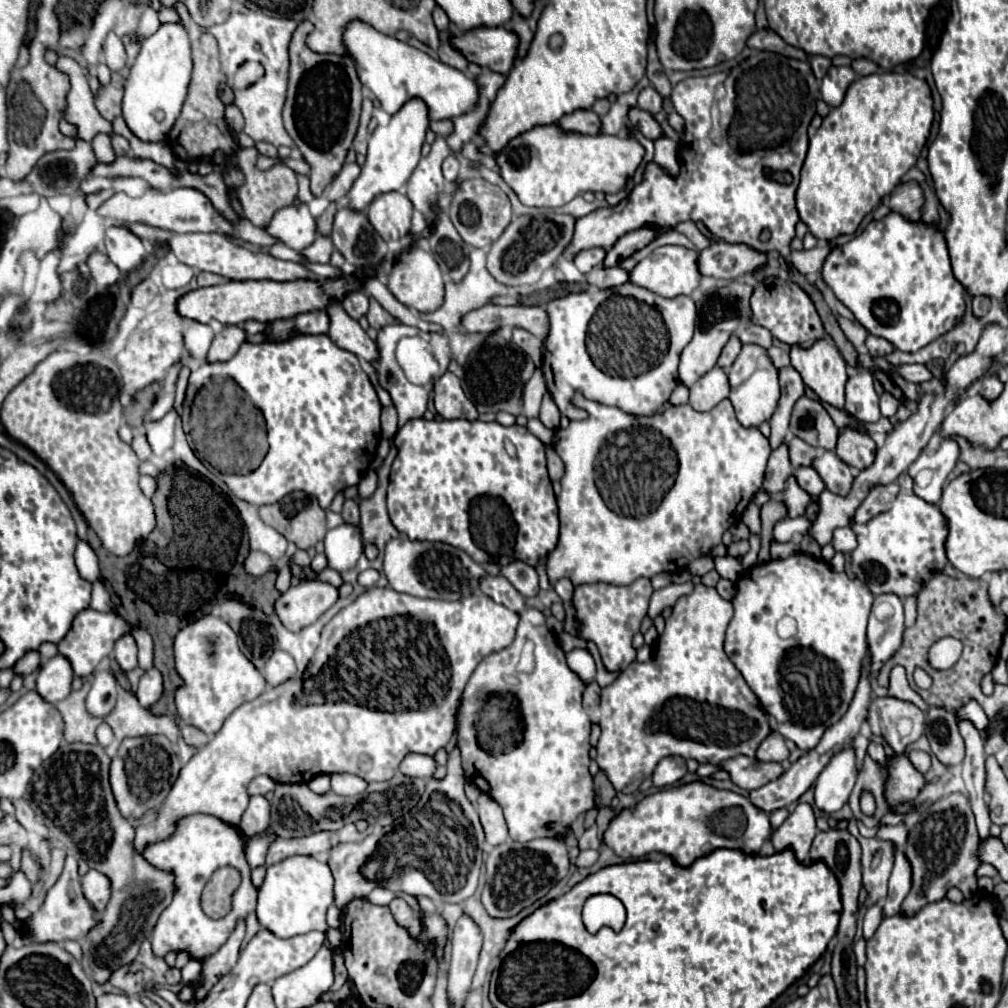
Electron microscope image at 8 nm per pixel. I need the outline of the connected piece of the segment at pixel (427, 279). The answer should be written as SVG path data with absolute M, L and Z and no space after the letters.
M413 244L403 248L393 262L391 274L389 274L389 290L393 292L393 296L403 302L405 306L411 306L419 312L431 312L437 310L444 300L445 288L443 288L443 276L439 270L439 264L435 262L435 258L425 252L421 246Z

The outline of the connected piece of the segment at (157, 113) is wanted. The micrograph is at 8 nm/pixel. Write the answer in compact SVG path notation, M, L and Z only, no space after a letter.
M181 22L161 24L161 28L153 36L143 40L137 60L131 66L123 98L123 118L137 138L141 138L143 142L161 142L167 136L187 96L191 70L193 58L189 34Z

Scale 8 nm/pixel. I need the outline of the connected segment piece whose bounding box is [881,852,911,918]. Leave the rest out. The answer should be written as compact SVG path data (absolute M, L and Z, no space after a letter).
M903 852L895 854L895 866L893 866L893 874L889 878L889 894L883 902L883 916L895 916L899 914L901 902L905 900L907 892L911 888L911 864L907 862Z

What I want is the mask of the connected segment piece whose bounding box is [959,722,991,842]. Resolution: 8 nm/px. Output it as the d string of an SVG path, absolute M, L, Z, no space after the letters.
M959 722L959 732L965 740L965 760L961 766L961 778L965 782L965 794L971 804L977 832L981 842L989 836L989 808L985 802L985 756L983 756L983 740L971 722Z

